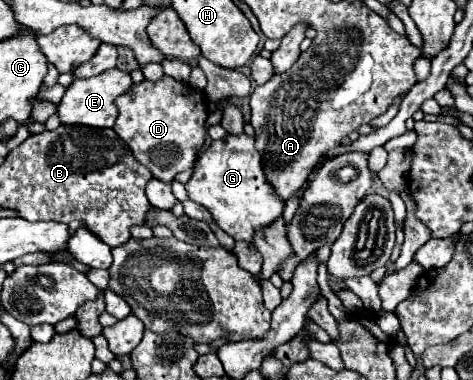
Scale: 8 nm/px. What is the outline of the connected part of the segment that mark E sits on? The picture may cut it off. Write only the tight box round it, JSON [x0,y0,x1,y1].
[57,68,133,128]

